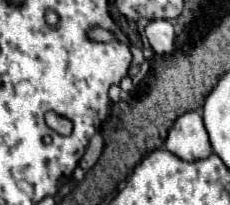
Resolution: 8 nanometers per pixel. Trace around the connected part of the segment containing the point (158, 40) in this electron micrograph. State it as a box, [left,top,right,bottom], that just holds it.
[145,19,175,53]

